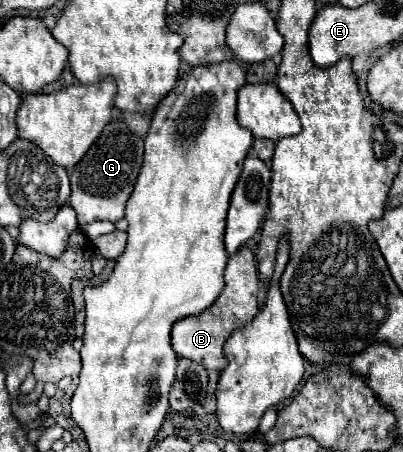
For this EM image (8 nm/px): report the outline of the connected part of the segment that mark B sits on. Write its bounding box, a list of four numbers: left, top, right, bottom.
[172,246,262,370]

